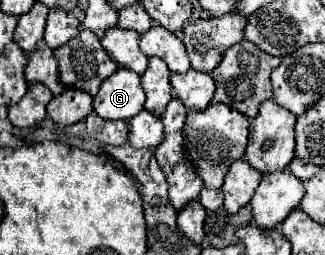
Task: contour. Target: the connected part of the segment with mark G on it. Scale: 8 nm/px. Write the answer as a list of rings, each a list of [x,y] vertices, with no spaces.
[[[117,69],[101,83],[99,93],[93,97],[95,113],[109,121],[131,119],[143,109],[143,103],[145,93],[139,75],[129,69]]]

